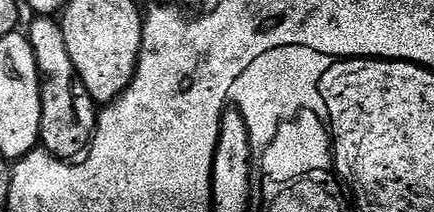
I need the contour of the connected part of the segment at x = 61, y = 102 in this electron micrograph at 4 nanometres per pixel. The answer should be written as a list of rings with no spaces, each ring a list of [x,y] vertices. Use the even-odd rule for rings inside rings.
[[[40,16],[32,19],[32,24],[25,28],[27,41],[33,46],[33,54],[39,71],[39,93],[41,94],[41,126],[39,127],[39,144],[42,151],[50,152],[58,160],[68,162],[82,157],[92,143],[95,135],[97,105],[79,80],[65,50],[65,34],[58,19]]]

